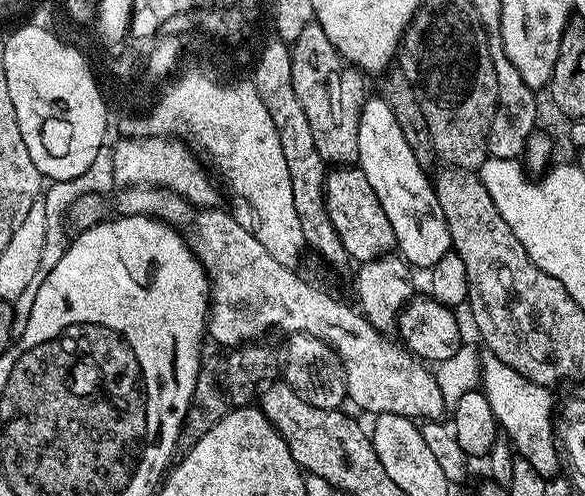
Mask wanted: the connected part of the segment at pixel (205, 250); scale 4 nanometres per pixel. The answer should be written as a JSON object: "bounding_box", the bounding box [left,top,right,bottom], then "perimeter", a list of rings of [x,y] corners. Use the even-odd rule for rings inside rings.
{"bounding_box":[121,186,447,421],"perimeter":[[[135,186],[122,190],[121,215],[151,215],[171,227],[187,230],[187,242],[197,260],[205,267],[211,284],[209,300],[209,318],[207,320],[207,335],[210,340],[222,343],[228,349],[237,349],[242,345],[252,344],[265,337],[274,327],[284,333],[304,333],[311,337],[319,337],[327,346],[332,347],[341,358],[341,368],[345,371],[345,394],[348,402],[362,407],[372,413],[395,413],[405,415],[414,421],[437,421],[447,411],[447,406],[439,391],[434,372],[424,362],[418,361],[406,350],[399,351],[393,344],[385,340],[382,332],[373,328],[356,306],[344,303],[317,287],[312,287],[305,279],[300,279],[294,268],[285,267],[228,210],[216,207],[203,207],[195,213],[195,208],[183,196],[162,187]]]}

